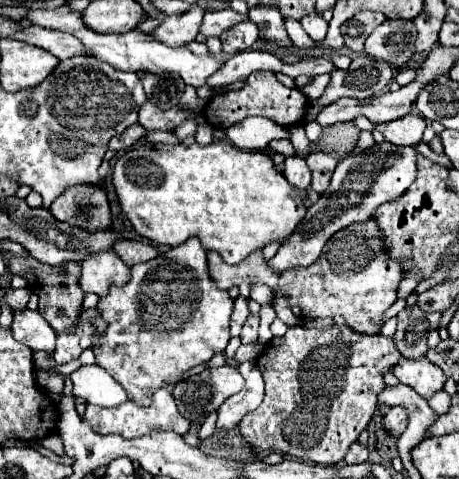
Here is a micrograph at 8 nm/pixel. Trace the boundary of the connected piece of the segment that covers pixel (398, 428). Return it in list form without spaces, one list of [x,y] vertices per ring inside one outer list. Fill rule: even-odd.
[[[391,407],[389,413],[383,417],[381,427],[389,433],[389,435],[401,435],[407,427],[407,413],[403,411],[403,407]]]

